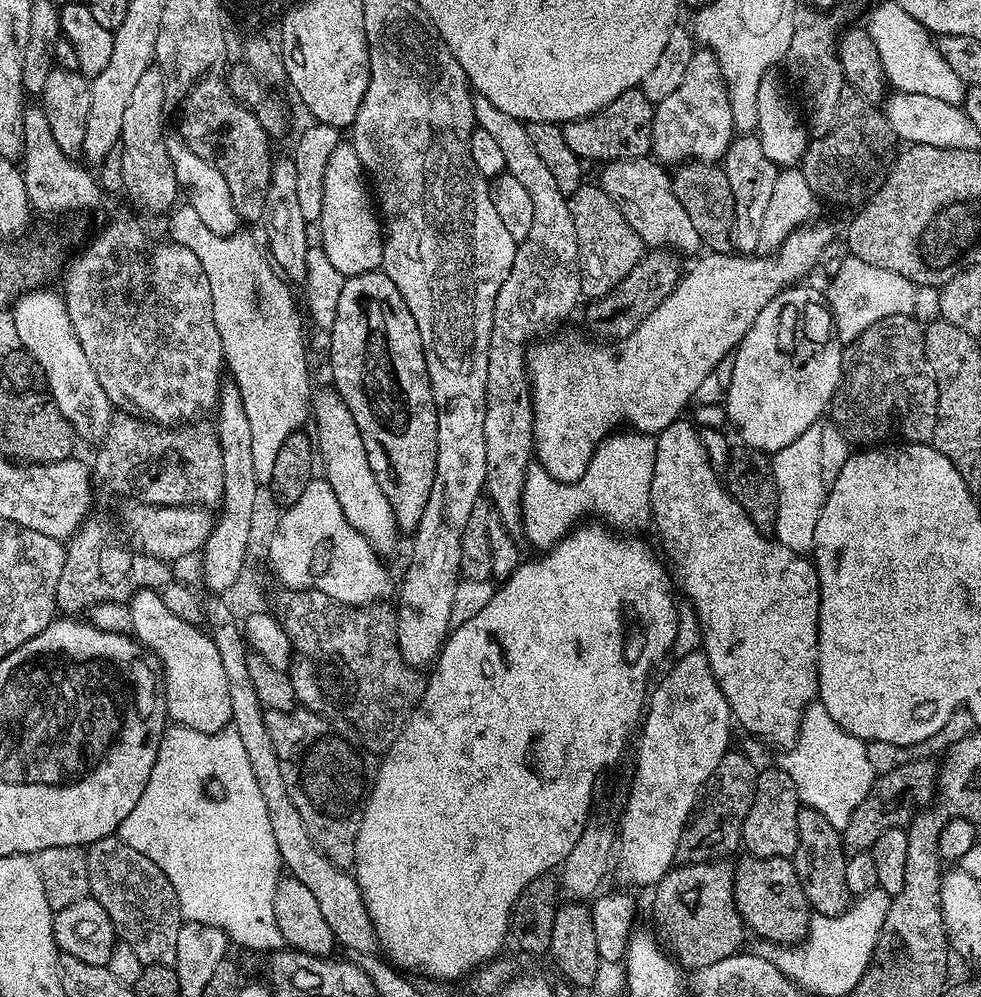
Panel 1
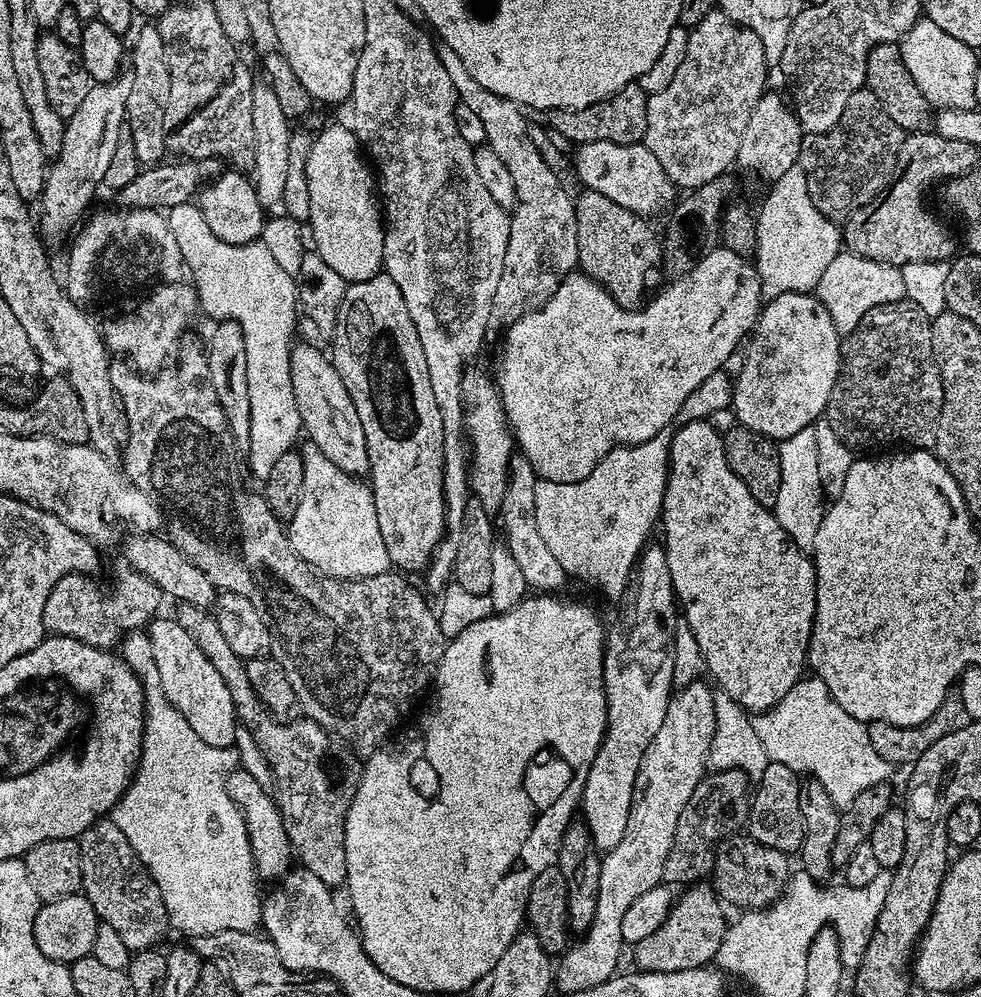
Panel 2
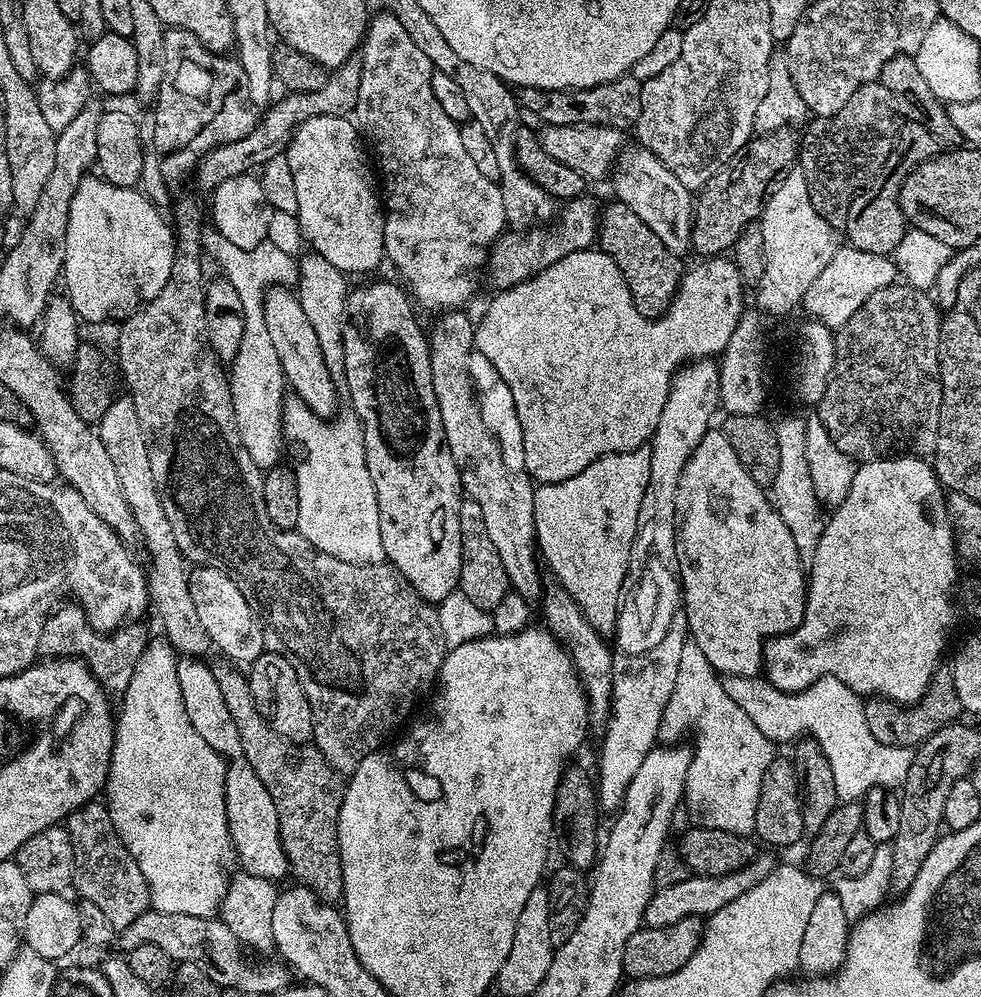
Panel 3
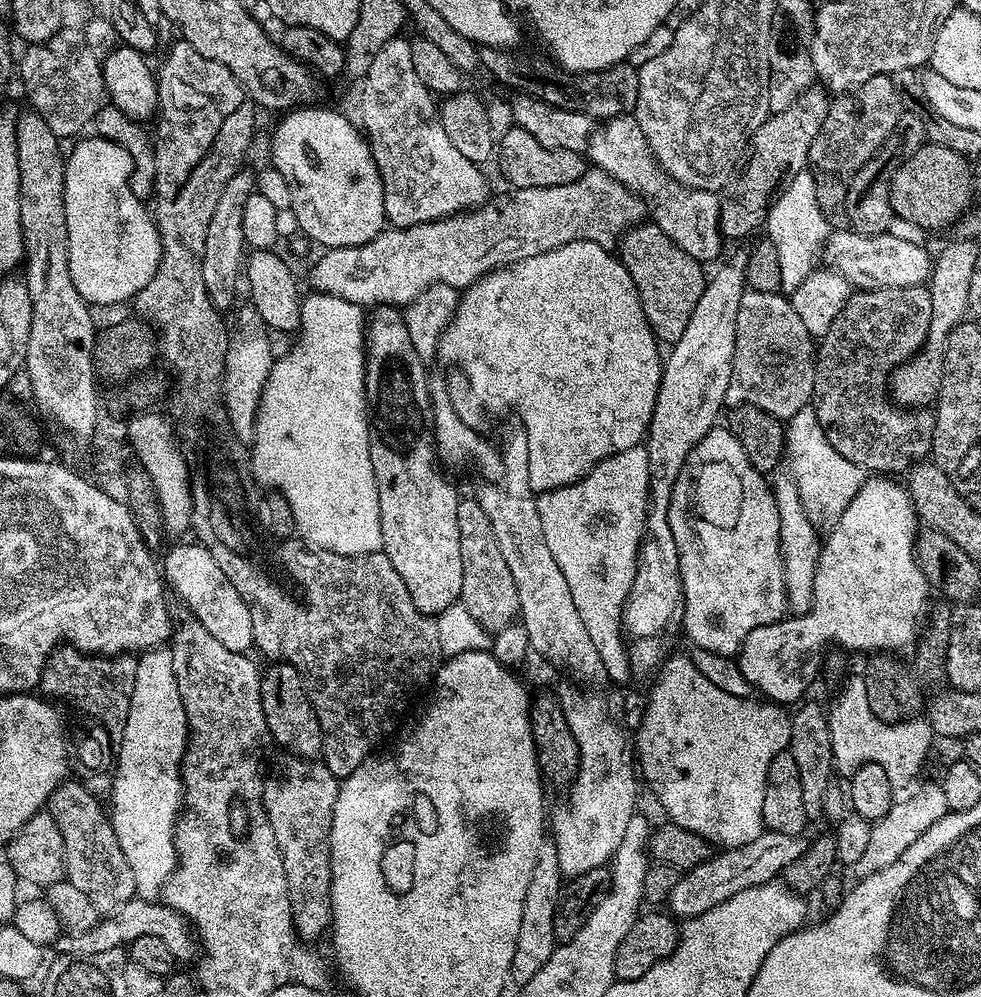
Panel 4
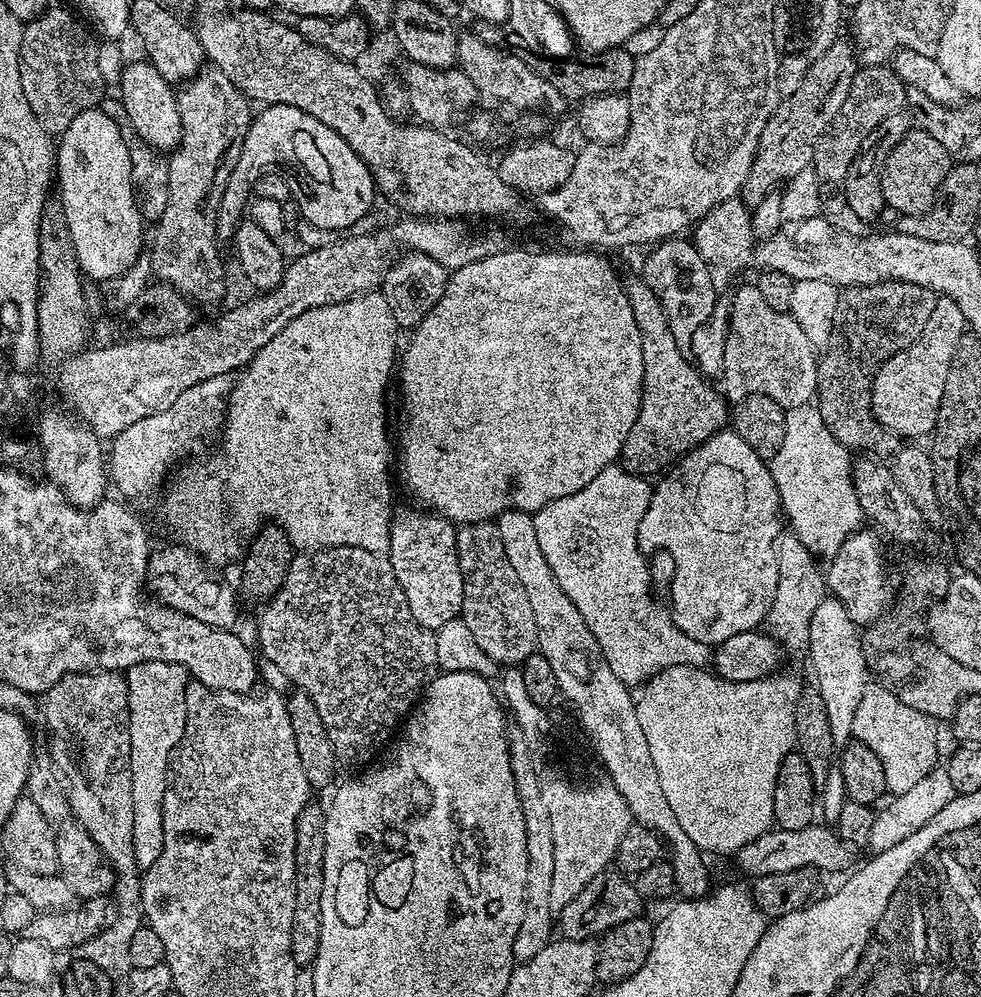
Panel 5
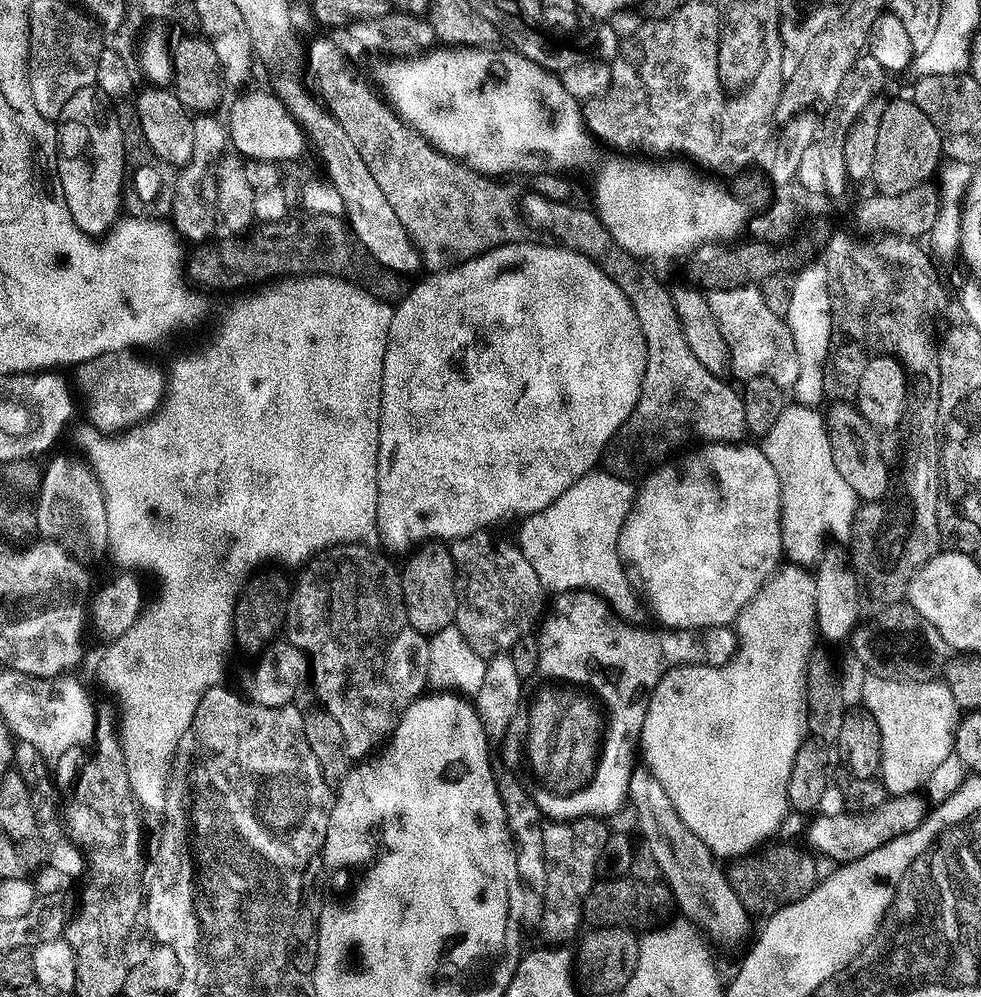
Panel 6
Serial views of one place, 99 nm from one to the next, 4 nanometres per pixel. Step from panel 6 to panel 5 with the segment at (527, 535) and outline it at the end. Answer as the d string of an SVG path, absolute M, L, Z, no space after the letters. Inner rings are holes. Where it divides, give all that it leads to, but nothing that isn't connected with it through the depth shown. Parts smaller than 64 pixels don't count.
M619 463L610 465L590 486L582 486L578 494L566 494L542 510L534 513L534 531L538 533L538 546L542 546L542 555L550 562L558 586L566 590L566 598L578 606L582 622L590 626L594 634L596 647L606 658L610 670L629 686L643 685L653 676L668 667L694 667L707 669L713 663L714 652L709 645L690 638L679 623L676 624L664 613L664 608L652 597L652 576L648 573L645 553L638 546L638 526L650 506L653 485L645 477L635 476Z

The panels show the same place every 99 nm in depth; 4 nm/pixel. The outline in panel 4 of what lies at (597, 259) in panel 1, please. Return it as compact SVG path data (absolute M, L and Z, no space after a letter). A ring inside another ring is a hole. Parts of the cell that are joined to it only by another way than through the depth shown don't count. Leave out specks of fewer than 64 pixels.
M641 222L621 236L618 259L626 266L630 278L634 278L638 302L657 341L664 346L676 344L682 338L682 330L686 330L686 322L690 322L690 314L694 314L694 306L698 306L698 298L704 293L705 265L690 258L686 250L674 246L658 225L651 222Z

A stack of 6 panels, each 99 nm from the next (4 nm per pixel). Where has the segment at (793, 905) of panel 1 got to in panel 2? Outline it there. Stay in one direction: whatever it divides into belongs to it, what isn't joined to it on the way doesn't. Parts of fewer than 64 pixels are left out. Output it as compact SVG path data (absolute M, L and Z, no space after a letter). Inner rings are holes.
M733 834L727 840L723 840L716 847L714 853L714 863L712 866L712 875L710 883L716 895L720 897L725 905L740 908L736 910L757 910L766 908L775 900L781 899L785 895L784 883L788 880L788 860L789 857L785 853L762 846L762 842L758 842L755 838L747 834Z

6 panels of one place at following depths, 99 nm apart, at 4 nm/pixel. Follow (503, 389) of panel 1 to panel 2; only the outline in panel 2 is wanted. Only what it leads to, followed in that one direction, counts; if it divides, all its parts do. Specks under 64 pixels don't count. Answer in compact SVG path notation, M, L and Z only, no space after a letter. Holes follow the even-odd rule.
M441 45L438 50L439 60L446 69L446 74L453 82L459 103L469 107L479 119L486 131L486 146L502 158L506 171L514 182L516 191L516 207L510 212L510 242L506 242L506 259L502 262L502 275L498 277L498 286L494 289L494 302L490 306L490 325L493 329L507 329L518 318L531 312L533 308L541 308L552 297L554 290L558 290L560 283L569 274L577 271L580 259L578 258L578 226L576 225L576 202L573 196L563 189L561 177L556 177L556 168L543 160L542 154L529 138L529 123L525 122L525 113L519 105L502 98L493 91L486 90L471 77L462 60L454 50ZM522 454L513 455L508 466L508 485L502 498L498 520L504 523L502 540L512 555L512 567L520 572L525 585L536 594L560 594L563 593L564 583L569 583L570 577L562 570L558 558L554 558L554 553L546 547L546 541L538 531L538 517L534 507L534 486L537 479L536 472L526 457Z

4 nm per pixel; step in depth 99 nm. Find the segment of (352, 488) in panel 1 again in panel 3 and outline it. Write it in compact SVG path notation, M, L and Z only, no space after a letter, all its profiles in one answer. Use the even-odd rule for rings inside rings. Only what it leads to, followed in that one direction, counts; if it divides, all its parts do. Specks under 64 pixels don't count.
M288 286L269 287L264 293L264 317L270 342L278 354L278 362L282 362L287 387L319 416L331 417L337 411L336 384L332 381L335 379L326 366L326 358L322 358L323 346L318 342L318 330L310 323L310 318L306 318L299 295Z

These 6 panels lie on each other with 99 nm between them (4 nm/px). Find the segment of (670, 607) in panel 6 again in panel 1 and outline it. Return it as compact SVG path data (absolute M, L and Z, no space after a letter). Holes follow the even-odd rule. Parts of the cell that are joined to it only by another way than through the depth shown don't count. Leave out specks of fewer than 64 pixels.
M688 418L670 422L666 430L655 433L654 482L650 484L651 523L654 528L656 524L664 539L679 591L681 588L685 592L683 595L697 612L702 651L710 662L710 670L714 670L722 694L726 694L735 723L768 744L791 746L800 733L804 710L817 699L820 687L816 665L820 580L816 577L816 565L807 555L790 551L779 540L754 526L746 510L729 494L721 473L707 454L701 433Z

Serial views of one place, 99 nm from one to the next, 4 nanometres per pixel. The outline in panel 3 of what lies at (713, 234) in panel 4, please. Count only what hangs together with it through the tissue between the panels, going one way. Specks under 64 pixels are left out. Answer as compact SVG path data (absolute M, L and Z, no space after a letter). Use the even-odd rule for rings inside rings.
M643 146L625 147L611 173L612 188L616 191L615 199L625 204L654 234L658 234L662 246L674 255L683 257L692 246L692 209L694 207L693 189L682 186L674 174L655 154Z

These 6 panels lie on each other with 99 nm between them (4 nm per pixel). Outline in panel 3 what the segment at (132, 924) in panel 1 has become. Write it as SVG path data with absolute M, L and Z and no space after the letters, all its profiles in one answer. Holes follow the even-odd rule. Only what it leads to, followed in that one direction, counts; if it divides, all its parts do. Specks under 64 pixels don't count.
M107 803L84 804L67 816L66 827L74 846L72 883L75 891L80 891L83 899L98 906L116 930L130 926L130 922L149 911L152 899L146 878L142 878L142 870L138 870L138 862L134 862L130 850L122 846L122 838L118 838L118 830L114 830Z

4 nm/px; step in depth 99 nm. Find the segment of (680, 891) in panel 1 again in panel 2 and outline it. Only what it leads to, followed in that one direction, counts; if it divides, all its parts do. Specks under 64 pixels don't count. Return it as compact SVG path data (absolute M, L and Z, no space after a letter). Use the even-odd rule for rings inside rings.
M701 882L683 889L673 903L670 914L650 938L642 938L631 949L636 959L635 967L642 972L673 972L674 970L694 970L711 965L722 946L724 933L729 921L724 920L725 905L712 889L711 883Z

